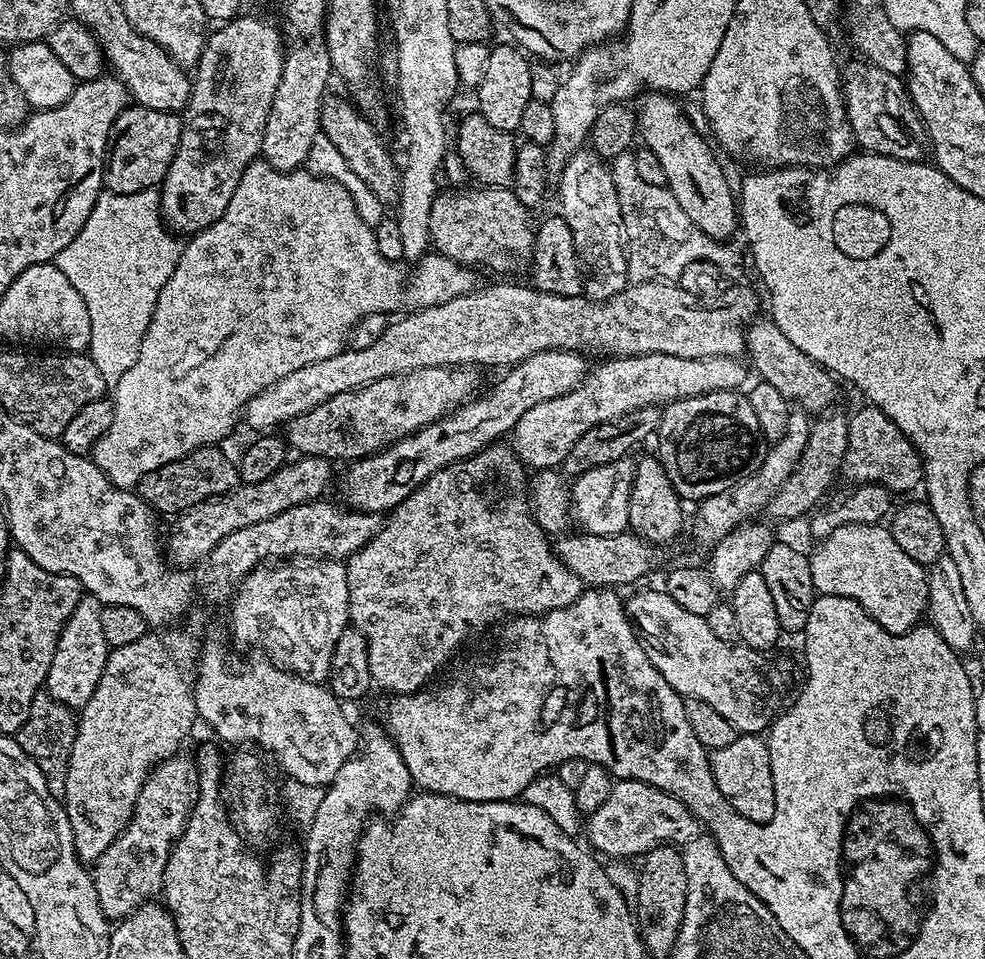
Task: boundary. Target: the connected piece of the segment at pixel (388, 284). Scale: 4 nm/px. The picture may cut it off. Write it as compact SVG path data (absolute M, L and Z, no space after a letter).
M253 162L249 164L248 168L242 174L242 178L238 182L238 186L234 190L234 198L230 198L230 206L226 206L226 210L222 214L222 218L218 218L212 222L206 230L196 233L183 245L178 262L174 266L174 274L170 274L170 278L166 282L166 286L162 286L162 290L158 294L158 302L154 306L154 314L150 318L150 326L146 330L146 334L142 338L142 346L138 350L138 358L134 362L134 366L130 366L130 370L126 370L126 374L122 374L122 378L118 378L118 382L114 385L114 392L116 396L111 397L112 409L114 410L114 422L110 422L110 430L96 443L90 453L90 458L93 460L100 469L106 474L106 478L110 478L110 482L116 488L127 488L129 490L135 489L139 485L141 478L146 474L153 472L154 470L161 468L163 464L169 464L174 462L178 458L182 458L186 454L190 454L194 450L199 448L207 448L209 446L219 445L220 440L224 440L232 432L232 427L236 424L236 416L238 417L243 413L244 409L248 407L248 403L251 402L258 394L262 394L268 386L274 386L274 382L278 382L278 378L286 378L286 374L294 374L294 370L302 370L302 366L310 366L310 362L322 362L326 358L334 358L334 354L344 351L346 347L346 341L344 339L348 336L348 331L355 326L359 320L367 318L371 312L384 312L388 308L388 304L392 308L396 308L400 303L405 300L409 304L409 309L416 310L419 308L429 308L432 304L445 304L447 300L452 300L456 296L465 295L469 291L468 276L463 272L465 269L461 267L457 261L453 260L451 256L443 254L425 254L420 257L418 261L418 267L416 273L412 276L412 285L405 290L400 283L403 282L404 276L400 273L400 268L396 264L391 264L382 253L376 249L376 232L373 227L370 227L359 217L358 210L356 209L356 203L352 200L351 194L349 194L342 185L337 184L331 179L324 179L320 176L315 176L314 173L307 170L293 170L291 172L280 172L276 168L272 168L266 162Z

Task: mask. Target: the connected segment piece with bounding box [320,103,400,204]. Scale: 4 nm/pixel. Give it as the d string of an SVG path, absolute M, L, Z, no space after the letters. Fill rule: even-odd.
M330 104L323 105L320 110L321 133L336 146L349 168L359 176L368 188L374 192L382 203L395 201L399 191L399 167L395 166L391 156L382 144L367 117L361 116L355 105Z

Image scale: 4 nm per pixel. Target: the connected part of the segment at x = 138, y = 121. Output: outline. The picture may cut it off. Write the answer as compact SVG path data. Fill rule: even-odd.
M139 106L125 108L112 127L104 162L104 188L118 194L134 194L163 184L170 162L180 145L182 120L177 113Z

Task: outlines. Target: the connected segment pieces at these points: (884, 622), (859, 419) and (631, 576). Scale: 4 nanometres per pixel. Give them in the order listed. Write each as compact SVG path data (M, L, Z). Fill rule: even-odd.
M883 523L879 524L843 524L841 528L836 528L831 534L824 539L821 539L816 544L817 548L810 552L810 559L808 565L810 566L810 574L812 575L812 587L817 593L826 595L846 596L850 601L861 604L865 608L863 610L869 617L872 617L880 624L883 631L888 633L902 633L909 628L917 625L921 619L920 615L925 614L929 607L929 593L928 593L928 576L926 575L926 568L921 561L910 558L910 554L906 554L906 550L902 550L902 546L898 546L898 542L892 537L891 531Z
M863 405L848 418L848 445L846 446L842 472L857 485L881 484L893 494L919 489L924 479L924 462L918 450L908 441L906 434L883 414L880 408Z
M585 532L578 536L568 536L554 550L558 557L579 579L591 587L619 588L644 577L652 566L651 545L645 543L640 536L633 532L623 532L618 535L600 536Z

